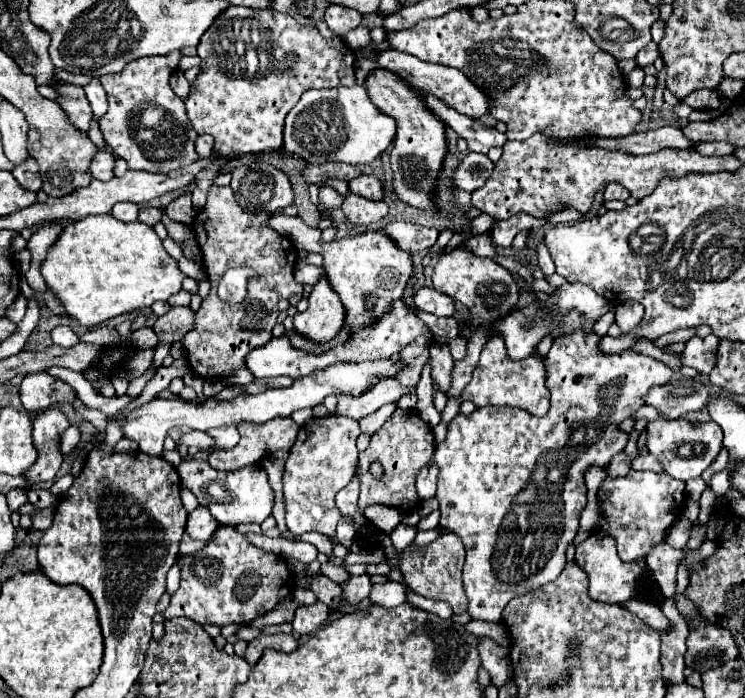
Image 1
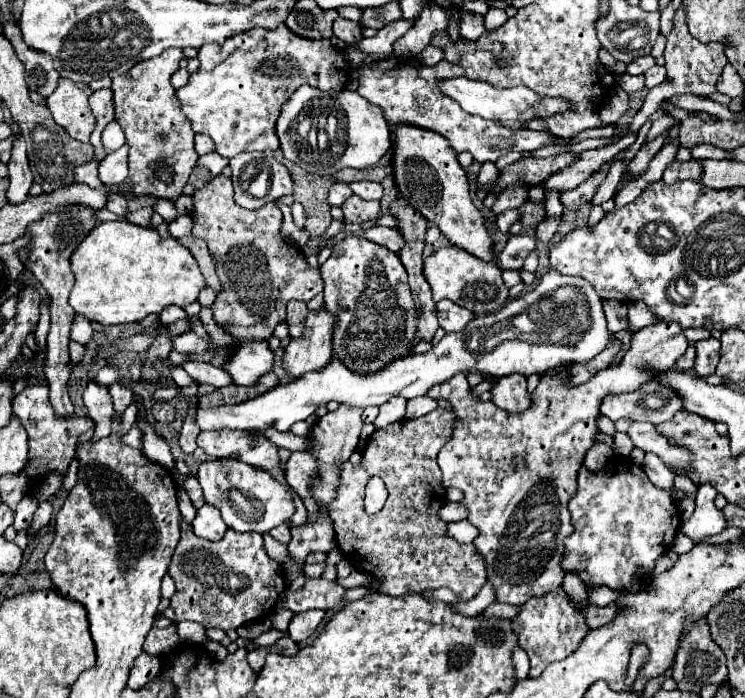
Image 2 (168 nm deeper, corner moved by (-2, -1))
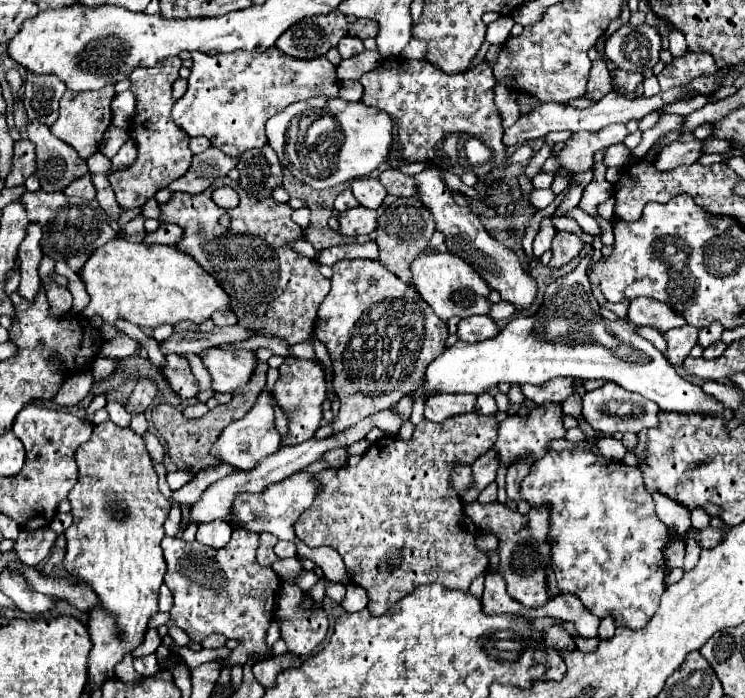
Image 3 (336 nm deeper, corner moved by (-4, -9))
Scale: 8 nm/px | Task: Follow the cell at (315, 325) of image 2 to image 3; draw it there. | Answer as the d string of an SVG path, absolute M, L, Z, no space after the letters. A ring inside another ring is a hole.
M288 356L284 364L278 368L280 378L274 384L274 400L284 410L288 418L288 434L282 438L282 444L294 446L304 440L310 440L322 422L322 402L326 400L326 384L324 384L324 370L318 362L302 360Z

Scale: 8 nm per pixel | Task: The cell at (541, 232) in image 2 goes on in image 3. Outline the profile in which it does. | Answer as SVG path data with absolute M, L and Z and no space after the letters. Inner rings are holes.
M580 184L570 186L568 192L566 192L566 196L564 196L564 200L558 206L558 214L556 216L560 216L560 212L566 212L566 210L572 210L574 206L578 206L578 202L582 198L582 192L584 192L584 186L580 186Z

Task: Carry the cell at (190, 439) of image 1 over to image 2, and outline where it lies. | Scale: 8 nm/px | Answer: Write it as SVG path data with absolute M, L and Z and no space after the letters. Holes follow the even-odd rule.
M212 430L200 432L196 442L210 458L238 456L242 462L264 468L272 478L286 482L284 472L280 472L278 448L264 436L254 436L252 432L242 430Z

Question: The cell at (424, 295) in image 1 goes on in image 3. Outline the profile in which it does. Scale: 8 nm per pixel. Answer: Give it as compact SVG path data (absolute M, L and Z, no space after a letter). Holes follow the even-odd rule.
M478 316L478 318L464 318L458 324L458 336L464 342L482 342L486 338L494 338L494 334L498 334L500 326L488 318L488 316Z

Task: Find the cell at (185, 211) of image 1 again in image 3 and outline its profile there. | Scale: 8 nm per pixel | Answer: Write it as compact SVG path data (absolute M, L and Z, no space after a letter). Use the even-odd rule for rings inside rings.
M174 56L158 62L158 66L154 68L138 68L130 74L132 80L130 90L136 94L138 104L138 112L130 124L130 132L138 146L138 158L130 168L108 174L112 190L116 194L116 202L122 208L140 208L160 188L166 188L172 180L180 178L190 168L192 162L192 152L188 148L190 136L184 134L170 118L170 110L174 106L172 82L178 78L180 66L182 60Z

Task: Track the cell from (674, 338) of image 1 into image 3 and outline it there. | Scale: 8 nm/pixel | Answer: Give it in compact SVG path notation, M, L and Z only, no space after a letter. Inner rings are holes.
M712 322L710 326L706 326L706 328L702 328L702 330L700 330L698 344L706 348L706 346L710 346L710 344L718 342L718 340L720 340L720 336L722 336L722 332L724 332L724 326L722 326L720 322Z

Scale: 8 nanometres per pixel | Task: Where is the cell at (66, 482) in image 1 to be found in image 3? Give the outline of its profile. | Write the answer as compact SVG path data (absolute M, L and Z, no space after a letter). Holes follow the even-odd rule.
M42 528L36 532L22 530L12 550L24 564L36 566L38 562L42 562L48 556L54 540L56 540L56 532L52 528Z

